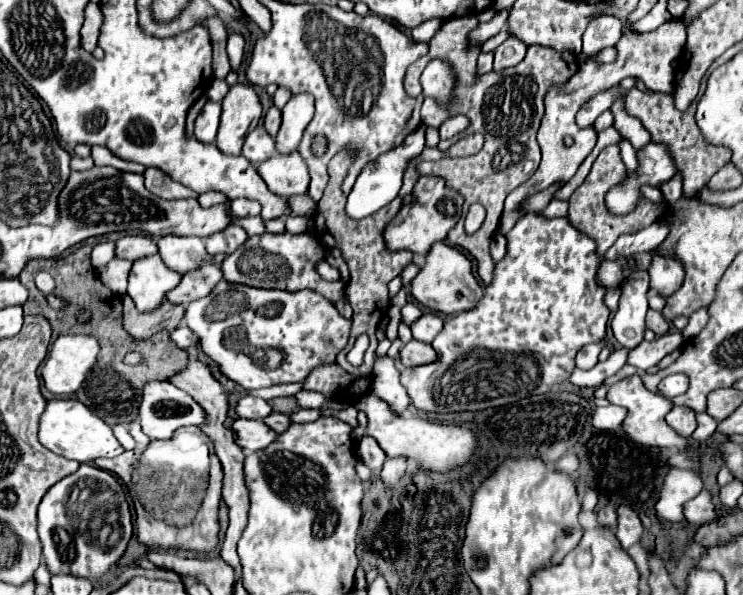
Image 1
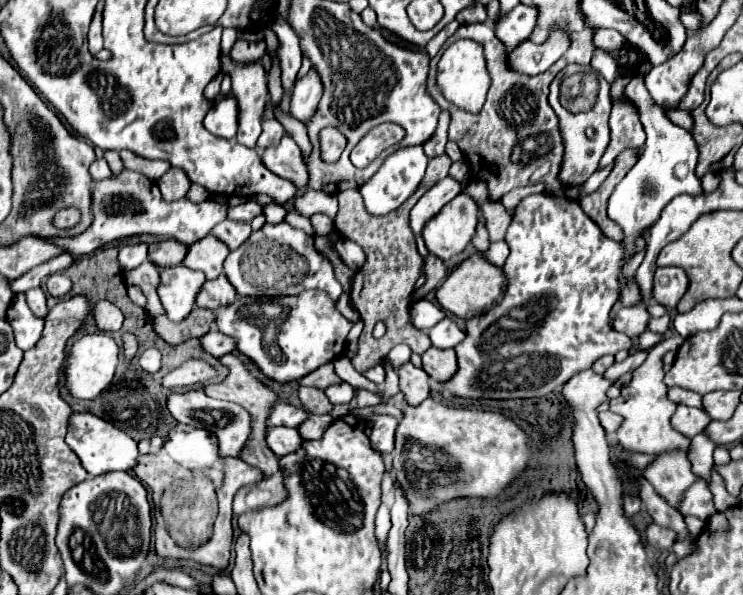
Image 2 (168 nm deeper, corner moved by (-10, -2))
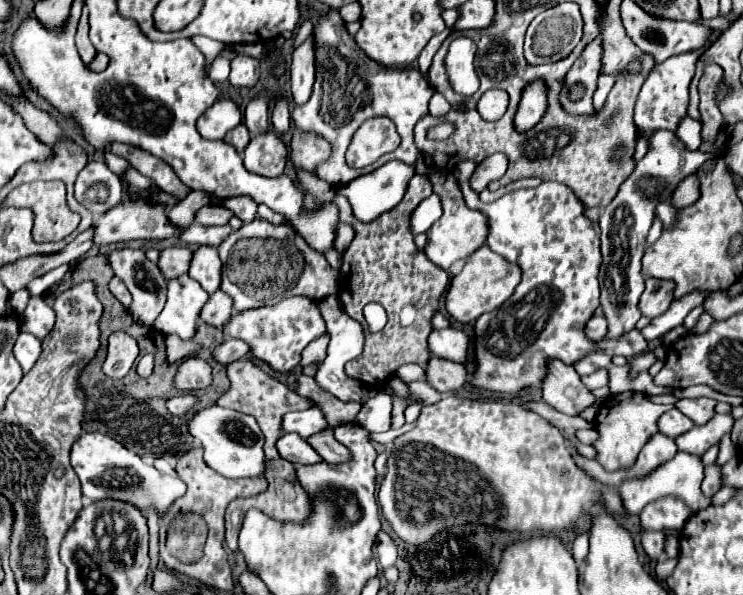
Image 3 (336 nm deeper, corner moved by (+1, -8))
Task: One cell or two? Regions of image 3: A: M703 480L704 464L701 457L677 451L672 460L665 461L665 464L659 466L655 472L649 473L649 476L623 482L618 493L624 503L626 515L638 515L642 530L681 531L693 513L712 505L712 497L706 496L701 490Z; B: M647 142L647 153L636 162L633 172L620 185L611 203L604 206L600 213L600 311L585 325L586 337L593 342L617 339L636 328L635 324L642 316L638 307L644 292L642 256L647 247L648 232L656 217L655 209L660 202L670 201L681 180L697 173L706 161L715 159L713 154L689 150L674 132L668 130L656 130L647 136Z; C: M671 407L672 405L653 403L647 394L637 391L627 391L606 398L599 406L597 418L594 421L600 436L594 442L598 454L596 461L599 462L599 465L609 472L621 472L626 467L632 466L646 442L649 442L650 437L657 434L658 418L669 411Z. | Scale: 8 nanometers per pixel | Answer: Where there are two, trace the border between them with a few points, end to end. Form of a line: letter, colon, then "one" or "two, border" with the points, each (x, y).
A: two, border (694, 512), (680, 498), (670, 494), (654, 499), (638, 515)
B: two, border (600, 310), (607, 322), (605, 338)
C: one

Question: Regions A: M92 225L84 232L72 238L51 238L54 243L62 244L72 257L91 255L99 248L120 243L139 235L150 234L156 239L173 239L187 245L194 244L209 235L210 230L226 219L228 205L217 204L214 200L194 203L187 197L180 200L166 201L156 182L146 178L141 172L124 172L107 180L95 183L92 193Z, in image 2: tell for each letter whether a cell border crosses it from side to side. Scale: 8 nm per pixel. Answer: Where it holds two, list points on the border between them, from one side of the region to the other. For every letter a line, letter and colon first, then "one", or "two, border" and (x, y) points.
A: one

